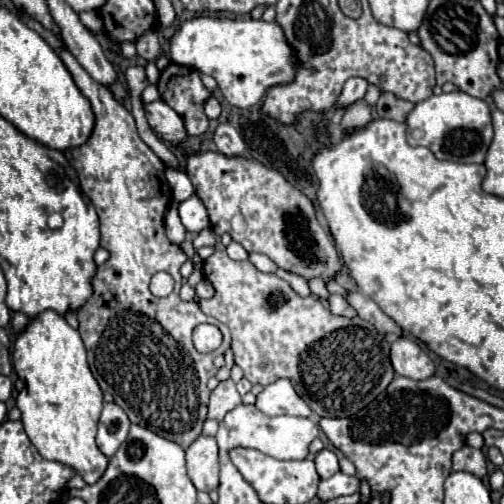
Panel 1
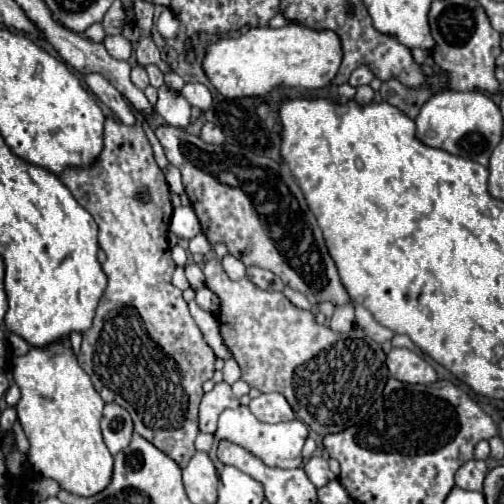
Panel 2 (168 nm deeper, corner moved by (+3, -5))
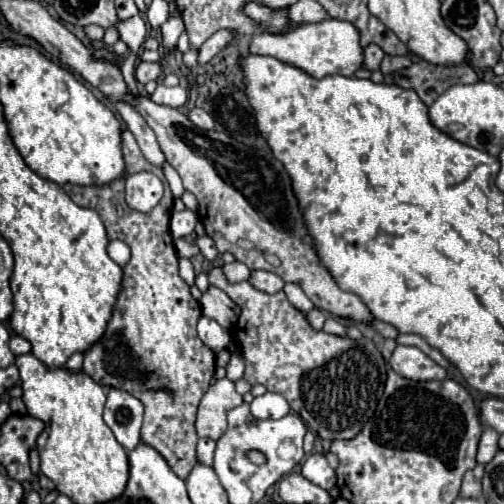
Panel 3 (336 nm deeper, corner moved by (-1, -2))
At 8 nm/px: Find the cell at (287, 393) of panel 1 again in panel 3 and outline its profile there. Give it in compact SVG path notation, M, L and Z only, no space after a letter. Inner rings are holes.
M265 393L261 397L255 397L251 403L251 413L257 419L281 419L285 415L289 415L291 407L287 403L287 399L279 393Z

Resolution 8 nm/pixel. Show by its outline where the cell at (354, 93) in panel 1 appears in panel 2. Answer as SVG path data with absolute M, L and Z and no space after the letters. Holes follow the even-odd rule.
M359 66L351 78L349 78L349 84L351 86L363 86L363 84L369 84L373 80L373 72L369 70L369 66Z

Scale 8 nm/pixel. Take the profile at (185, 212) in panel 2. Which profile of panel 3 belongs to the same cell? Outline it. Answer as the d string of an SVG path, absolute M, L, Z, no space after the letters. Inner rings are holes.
M191 209L185 211L173 211L171 215L171 235L173 237L189 237L195 231L197 225L197 213Z

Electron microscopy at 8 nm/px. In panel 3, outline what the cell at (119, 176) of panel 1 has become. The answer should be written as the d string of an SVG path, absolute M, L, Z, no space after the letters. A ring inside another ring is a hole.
M131 131L121 133L125 173L107 185L65 185L65 193L81 207L91 207L105 223L107 237L129 245L131 259L121 267L121 291L107 323L103 337L93 343L83 355L83 371L99 385L125 389L145 405L145 419L141 439L157 449L169 467L185 479L197 463L195 445L195 415L201 397L215 375L215 353L203 345L197 335L197 321L201 317L199 303L191 297L189 285L179 277L177 253L173 237L169 235L169 219L173 209L173 195L163 171L151 165ZM131 173L155 173L163 185L165 195L149 213L131 209L125 203L125 179Z

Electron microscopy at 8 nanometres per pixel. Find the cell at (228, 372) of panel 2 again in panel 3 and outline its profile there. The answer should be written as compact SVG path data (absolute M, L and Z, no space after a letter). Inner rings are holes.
M233 351L231 353L231 359L227 363L227 377L231 381L237 381L243 377L243 371L245 371L245 363L243 363L243 357L239 351Z

